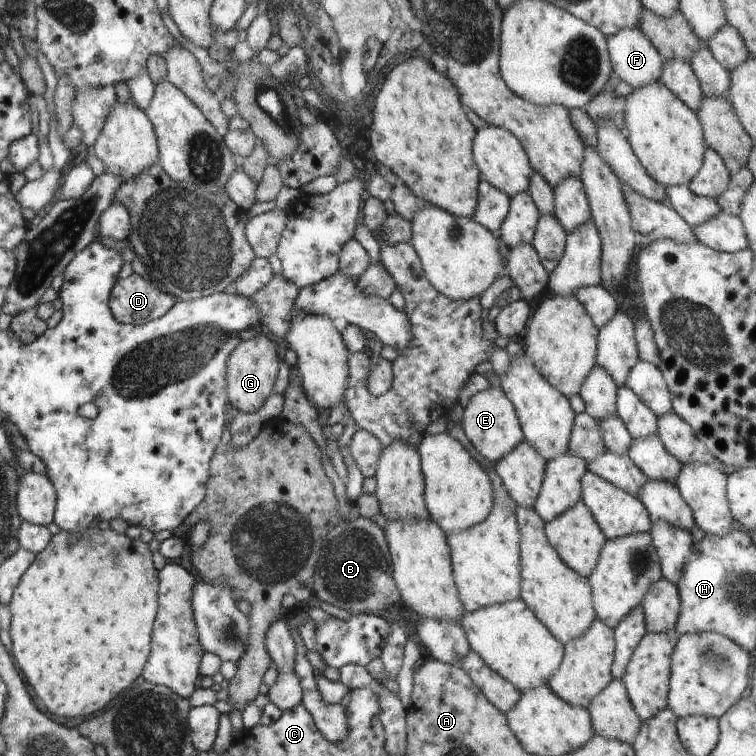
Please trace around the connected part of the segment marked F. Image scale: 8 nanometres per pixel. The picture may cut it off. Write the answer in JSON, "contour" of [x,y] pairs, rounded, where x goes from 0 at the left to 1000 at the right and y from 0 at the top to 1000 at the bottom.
{"contour":[[[847,37],[820,40],[815,48],[807,48],[803,63],[811,95],[836,116],[849,116],[874,106],[877,77]]]}

